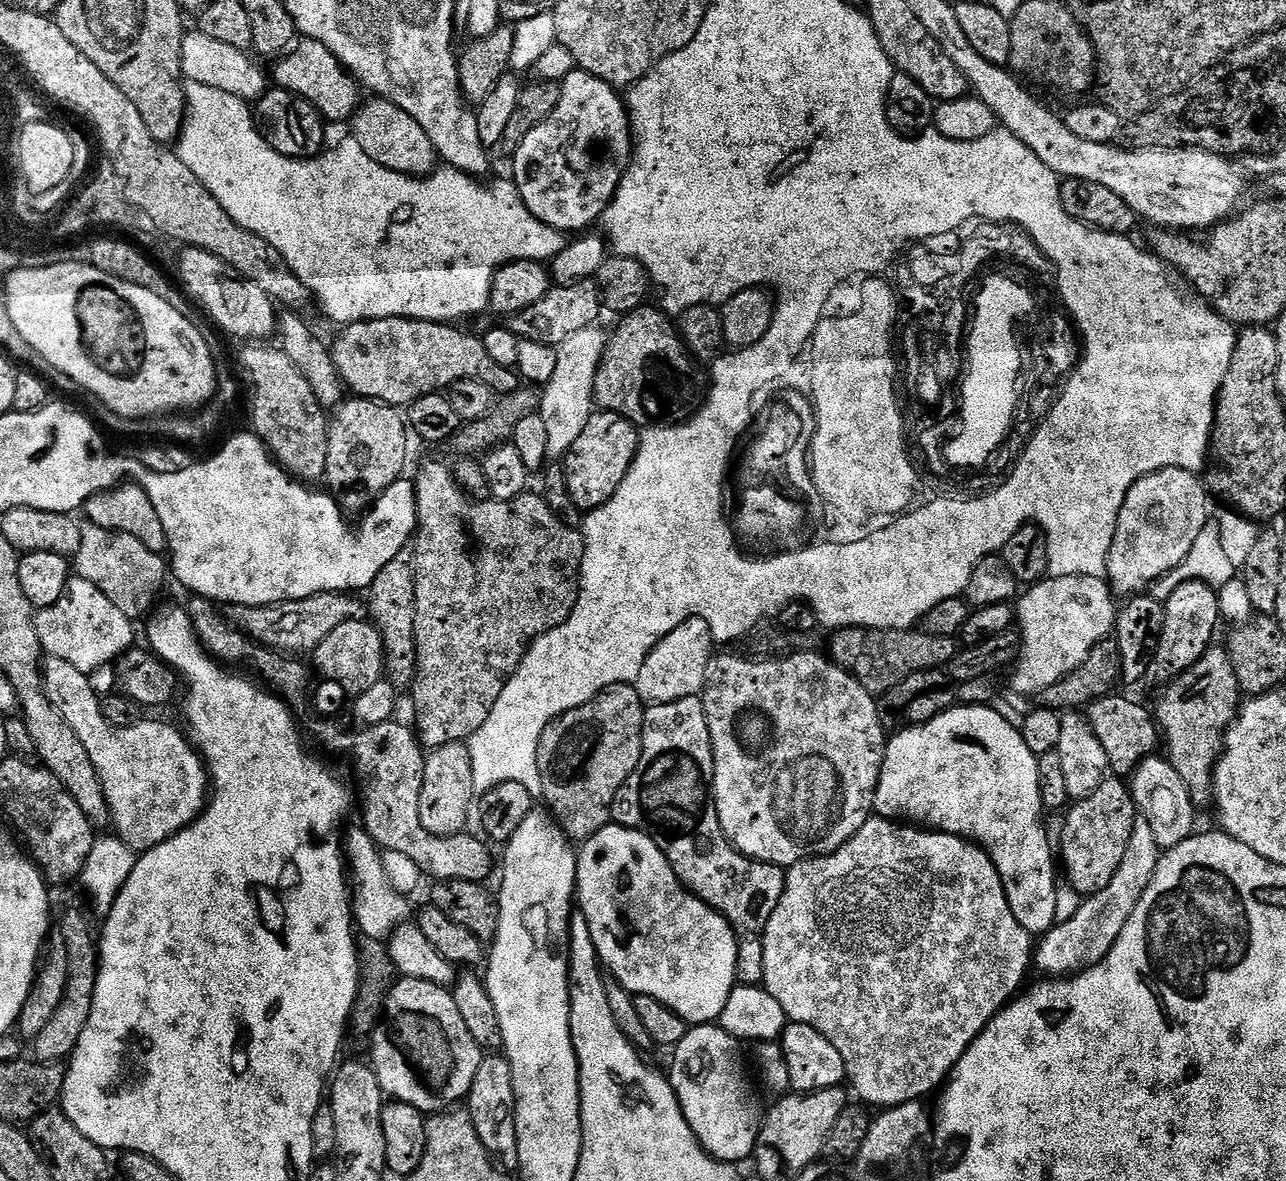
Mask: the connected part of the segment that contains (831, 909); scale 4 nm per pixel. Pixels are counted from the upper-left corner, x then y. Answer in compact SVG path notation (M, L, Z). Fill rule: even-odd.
M869 818L869 819L868 819L868 821L866 821L866 822L865 822L865 823L864 823L864 825L863 825L863 826L862 826L862 830L858 830L858 834L854 834L854 838L850 838L850 842L846 842L846 846L842 846L842 847L841 847L841 848L840 848L840 849L838 849L838 851L837 851L837 852L832 852L832 853L830 853L830 855L828 855L828 856L810 856L810 857L808 857L808 859L806 859L806 860L803 860L803 861L802 861L802 862L798 862L798 863L797 863L797 864L793 864L793 865L792 865L792 867L791 867L791 868L789 868L789 869L787 869L787 872L786 872L786 879L785 879L785 882L784 882L784 893L783 893L783 894L782 894L782 898L781 898L781 899L780 899L780 901L778 901L778 902L777 902L777 903L776 903L776 905L775 905L775 906L774 906L774 907L773 907L773 908L772 908L772 909L771 909L771 912L770 912L770 915L769 915L769 916L768 916L768 917L767 917L767 919L768 919L768 918L769 918L769 920L768 920L768 925L766 925L766 926L765 926L765 928L764 928L764 980L762 980L762 984L763 984L763 987L765 987L765 988L767 988L767 990L768 990L768 993L770 993L770 995L772 995L772 996L773 996L773 997L774 997L774 998L778 998L778 1006L782 1006L782 1010L783 1010L783 1011L784 1011L784 1012L785 1012L785 1013L786 1013L786 1014L787 1014L787 1015L788 1015L788 1018L789 1018L789 1021L791 1021L791 1023L794 1023L794 1024L805 1024L805 1025L806 1025L806 1026L814 1026L814 1030L818 1030L818 1031L819 1031L819 1032L821 1032L821 1033L822 1033L822 1035L824 1035L824 1037L826 1037L826 1038L827 1038L827 1040L828 1040L828 1041L830 1041L830 1043L831 1043L831 1044L833 1044L833 1045L834 1045L834 1046L835 1046L835 1048L836 1048L836 1049L837 1049L837 1050L838 1050L838 1054L842 1054L842 1062L843 1062L843 1063L844 1063L844 1070L845 1070L845 1073L846 1073L846 1076L847 1076L847 1079L848 1079L848 1080L849 1080L849 1081L850 1081L850 1084L851 1084L851 1080L852 1080L852 1088L853 1088L853 1089L852 1089L852 1088L851 1088L851 1091L852 1091L852 1092L853 1092L853 1093L855 1093L855 1092L854 1092L854 1091L856 1091L856 1092L857 1092L857 1094L858 1094L858 1095L860 1095L860 1096L861 1096L861 1098L862 1098L862 1099L860 1099L860 1100L861 1100L861 1101L863 1101L863 1103L864 1103L864 1104L865 1104L865 1105L868 1105L868 1106L871 1106L871 1105L870 1105L870 1104L884 1104L884 1105L880 1105L880 1106L895 1106L895 1105L898 1105L898 1104L905 1104L905 1103L906 1103L906 1102L910 1102L910 1101L911 1101L911 1100L920 1100L920 1099L921 1099L921 1098L924 1098L924 1095L926 1095L926 1094L927 1094L927 1092L932 1092L932 1091L934 1091L934 1090L935 1090L935 1088L936 1088L936 1087L937 1087L937 1088L936 1088L936 1091L937 1091L937 1089L939 1089L939 1088L940 1088L940 1087L941 1087L941 1085L943 1085L943 1084L944 1084L944 1083L945 1083L945 1081L947 1081L947 1080L948 1080L948 1079L949 1079L949 1076L950 1076L950 1073L951 1073L951 1071L952 1071L952 1069L953 1069L953 1068L955 1068L955 1067L957 1067L957 1065L959 1065L959 1063L960 1063L960 1059L961 1059L961 1058L962 1058L962 1054L963 1054L963 1053L964 1053L964 1052L967 1052L967 1050L968 1050L968 1047L969 1047L969 1046L971 1046L971 1044L975 1044L975 1042L976 1042L976 1037L977 1037L977 1036L979 1036L979 1035L981 1035L981 1033L983 1033L983 1031L984 1031L984 1029L985 1029L985 1028L987 1028L987 1027L989 1027L989 1025L991 1025L991 1023L992 1023L992 1021L993 1021L993 1019L994 1019L994 1017L995 1017L995 1016L996 1016L996 1015L997 1015L997 1013L999 1013L999 1012L1000 1012L1000 1011L1001 1011L1001 1009L1003 1009L1003 1008L1004 1008L1004 1007L1005 1007L1005 1005L1007 1005L1007 1004L1008 1004L1008 1003L1009 1003L1009 1001L1011 1001L1011 1000L1012 1000L1012 999L1013 999L1013 997L1015 997L1015 996L1016 996L1016 995L1017 995L1017 992L1018 992L1018 989L1016 989L1016 987L1018 987L1018 986L1019 986L1019 984L1020 984L1020 983L1022 983L1022 982L1023 982L1023 980L1024 980L1024 975L1026 975L1026 974L1027 974L1027 972L1028 972L1028 968L1029 968L1029 972L1030 972L1030 965L1031 965L1031 964L1032 964L1032 963L1033 963L1033 960L1034 960L1034 940L1033 940L1033 937L1032 937L1032 936L1031 936L1031 935L1030 935L1030 934L1029 934L1029 932L1027 932L1027 931L1026 931L1026 930L1025 930L1025 929L1024 929L1024 928L1023 928L1023 927L1022 927L1022 926L1021 926L1021 924L1020 924L1020 923L1019 923L1019 922L1018 922L1018 918L1016 918L1016 917L1015 917L1015 916L1014 916L1014 910L1010 910L1010 902L1009 902L1009 901L1008 901L1008 898L1007 898L1007 896L1006 896L1006 890L1005 890L1005 889L1004 889L1004 883L1003 883L1003 882L1002 882L1002 878L1001 878L1001 877L1000 877L1000 875L999 875L999 874L998 874L998 870L997 870L997 869L996 869L996 867L995 867L995 866L994 866L994 862L993 862L993 861L992 861L992 859L991 859L991 858L990 858L990 857L988 857L988 854L987 854L987 852L985 852L985 851L984 851L984 849L983 849L983 848L981 848L981 847L980 847L980 845L978 845L978 844L973 844L973 843L972 843L972 841L971 841L971 840L964 840L964 839L962 839L962 838L961 838L961 837L960 837L960 836L952 836L952 835L951 835L951 834L949 834L949 833L948 833L948 832L937 832L937 831L935 831L935 830L921 830L921 829L920 829L920 828L919 828L919 827L916 827L916 826L905 826L905 825L904 825L904 824L903 824L903 823L900 823L900 822L893 822L893 821L891 821L891 820L886 820L886 819L883 819L883 818Z

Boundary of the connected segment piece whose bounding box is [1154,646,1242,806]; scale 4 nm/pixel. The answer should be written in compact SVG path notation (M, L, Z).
M1219 646L1209 648L1208 653L1201 660L1194 662L1187 672L1183 672L1161 692L1164 693L1161 694L1156 708L1154 707L1154 719L1162 733L1163 747L1165 749L1168 747L1166 759L1174 766L1174 770L1178 770L1182 782L1186 782L1186 790L1192 795L1192 803L1197 806L1211 805L1214 800L1212 774L1216 771L1216 761L1220 759L1227 730L1242 707L1238 678L1234 674L1234 666L1230 662L1227 651Z

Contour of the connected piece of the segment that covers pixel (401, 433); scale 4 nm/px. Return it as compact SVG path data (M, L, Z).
M348 398L335 409L336 417L334 415L331 417L328 429L328 449L326 450L326 470L324 471L326 488L332 499L349 513L360 511L363 513L365 510L371 509L377 498L395 480L399 480L405 475L404 467L408 464L410 432L406 427L405 417L401 413L399 416L396 412L399 411L393 405L382 404L378 400Z

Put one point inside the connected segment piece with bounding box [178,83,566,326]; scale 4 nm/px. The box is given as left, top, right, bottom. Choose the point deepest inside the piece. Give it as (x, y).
(370, 243)

